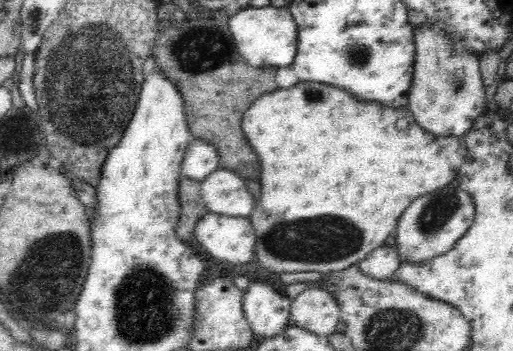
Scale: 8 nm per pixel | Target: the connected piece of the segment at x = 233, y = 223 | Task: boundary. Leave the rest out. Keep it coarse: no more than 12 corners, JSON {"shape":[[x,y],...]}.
{"shape":[[207,211],[192,234],[219,261],[245,263],[255,252],[246,218]]}

